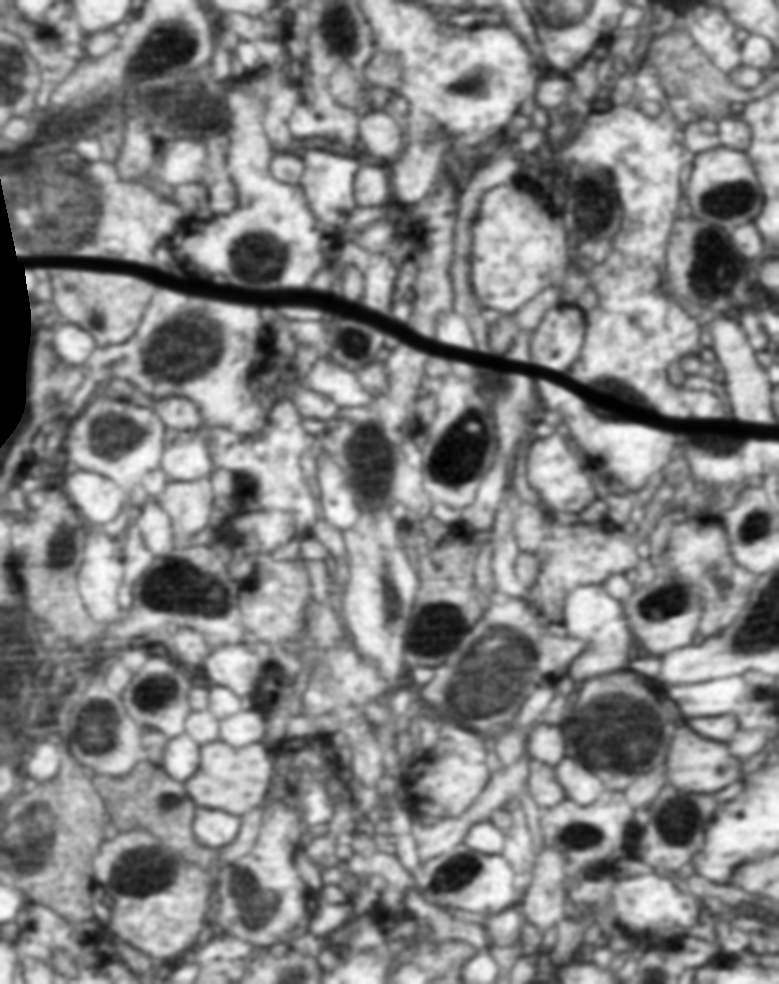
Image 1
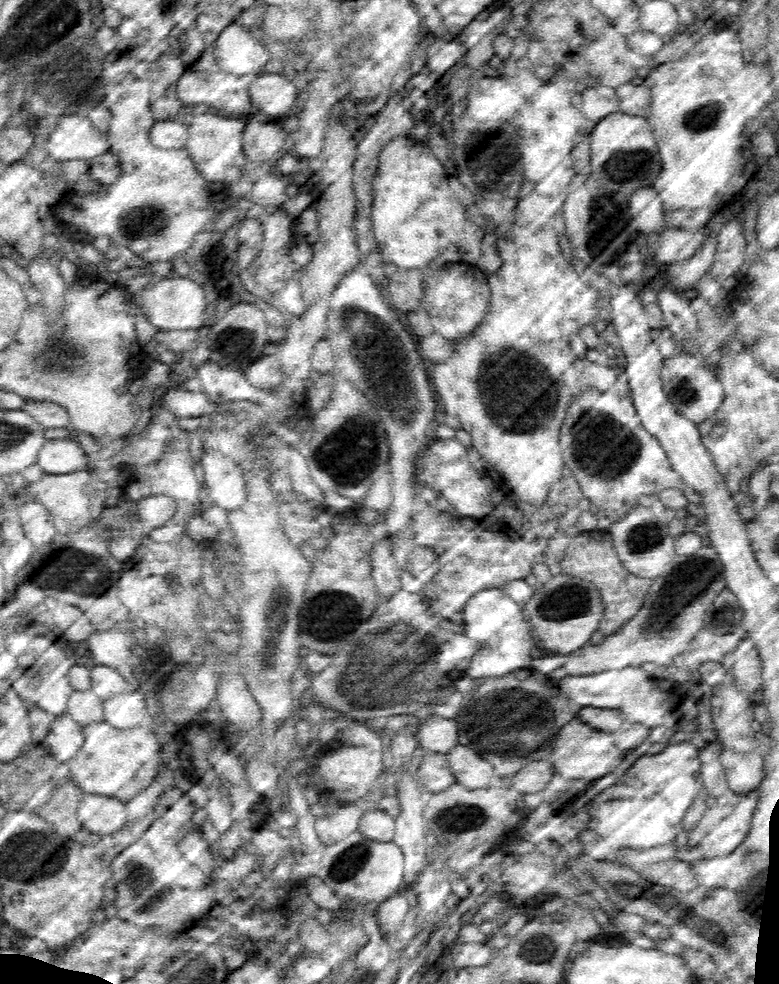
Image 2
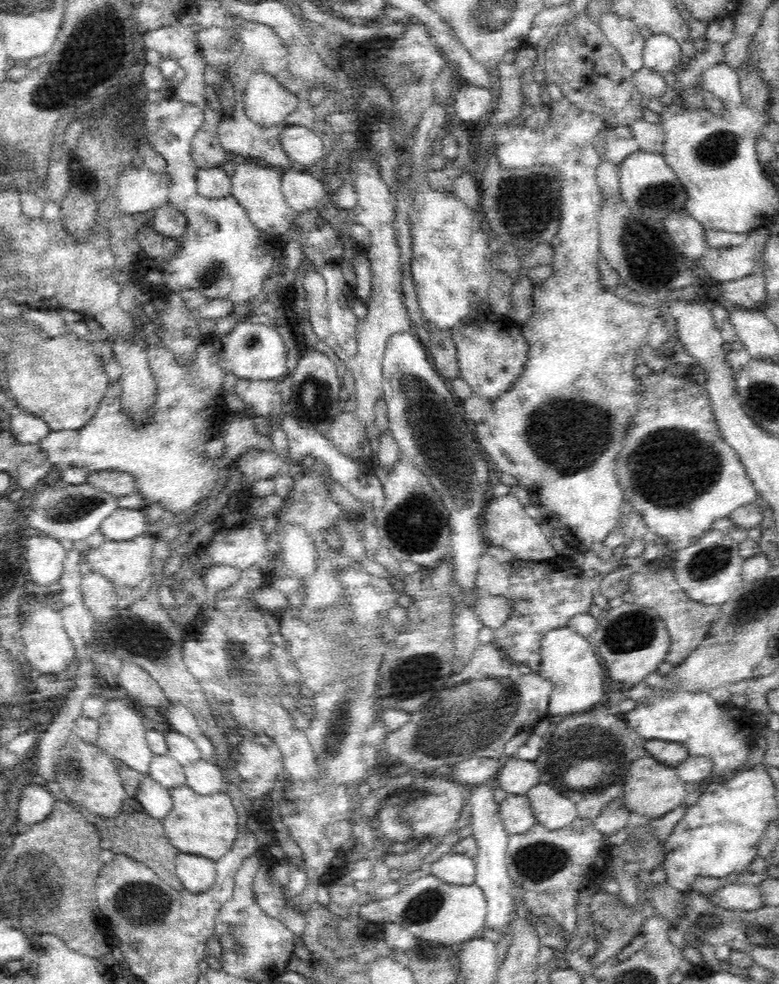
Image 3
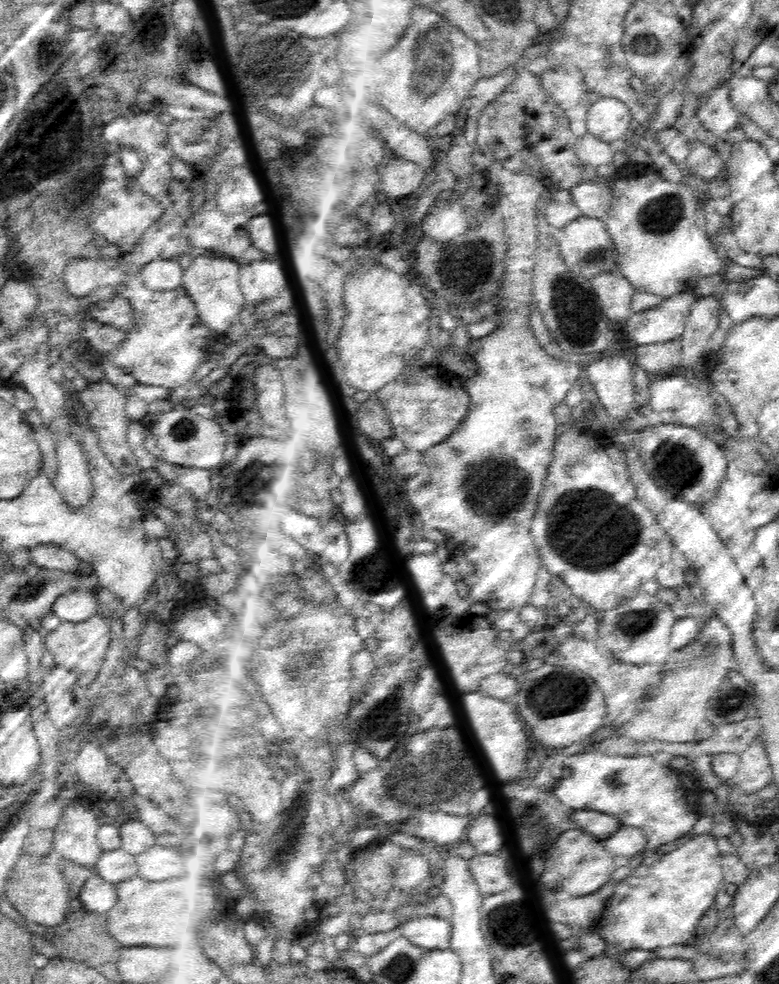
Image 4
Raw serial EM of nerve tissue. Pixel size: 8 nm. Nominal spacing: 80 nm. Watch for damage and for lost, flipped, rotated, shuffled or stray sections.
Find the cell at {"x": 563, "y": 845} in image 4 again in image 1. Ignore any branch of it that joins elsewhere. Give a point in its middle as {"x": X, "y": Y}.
{"x": 694, "y": 764}

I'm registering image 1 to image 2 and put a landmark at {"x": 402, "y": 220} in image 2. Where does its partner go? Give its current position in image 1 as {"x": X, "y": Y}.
{"x": 505, "y": 262}

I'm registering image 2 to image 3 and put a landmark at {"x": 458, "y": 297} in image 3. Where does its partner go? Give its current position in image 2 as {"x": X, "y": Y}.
{"x": 424, "y": 238}

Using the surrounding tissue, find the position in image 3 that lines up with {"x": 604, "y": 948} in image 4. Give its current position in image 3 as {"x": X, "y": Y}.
{"x": 668, "y": 872}

